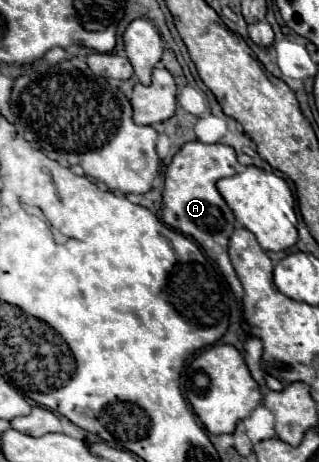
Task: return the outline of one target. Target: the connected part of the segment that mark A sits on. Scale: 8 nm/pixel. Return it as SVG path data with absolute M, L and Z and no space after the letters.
M191 141L185 143L173 157L167 173L165 173L165 189L163 189L163 223L171 229L193 237L205 253L219 265L223 277L227 279L233 295L237 297L239 311L243 311L243 287L235 275L235 269L227 255L227 243L235 229L235 215L217 191L217 181L223 177L231 177L237 173L237 155L235 149L223 143L201 143Z

